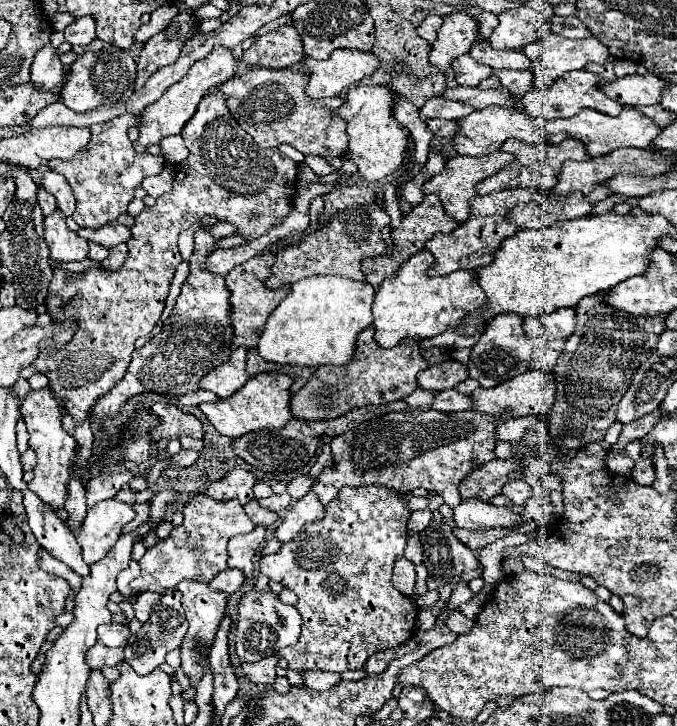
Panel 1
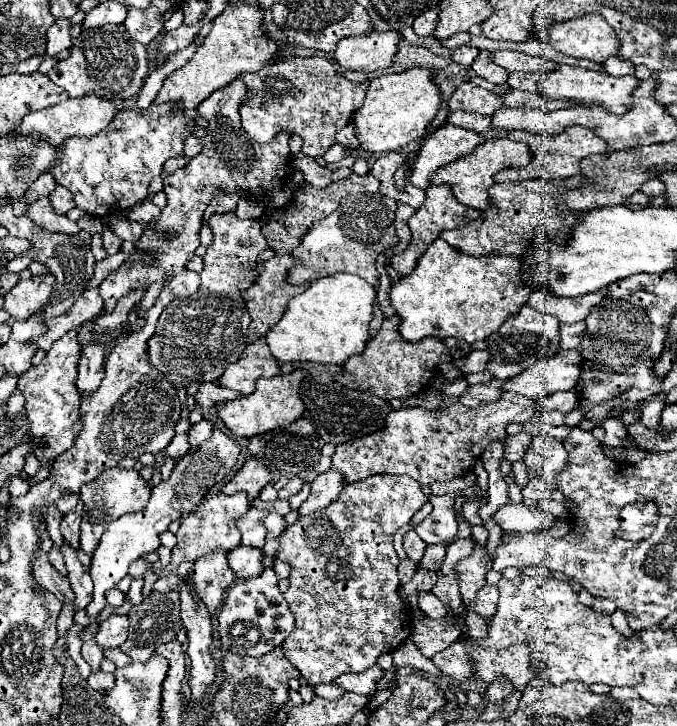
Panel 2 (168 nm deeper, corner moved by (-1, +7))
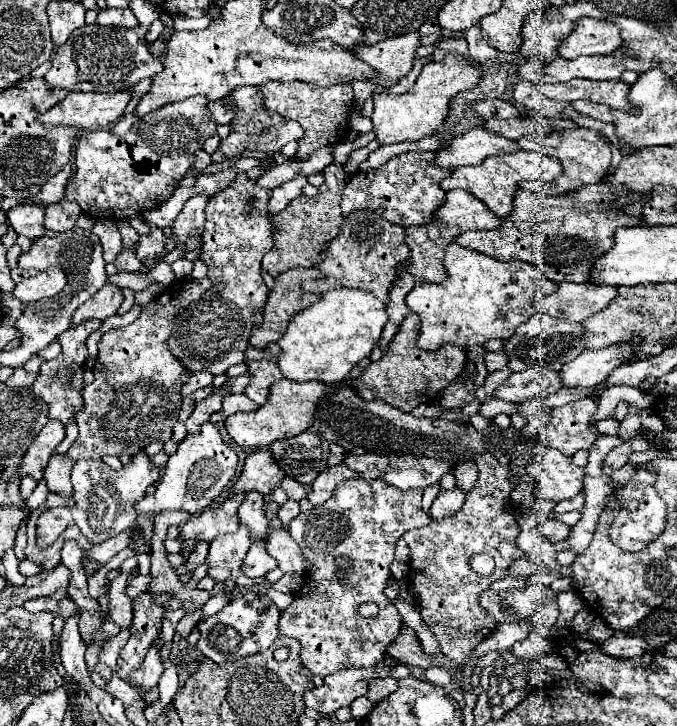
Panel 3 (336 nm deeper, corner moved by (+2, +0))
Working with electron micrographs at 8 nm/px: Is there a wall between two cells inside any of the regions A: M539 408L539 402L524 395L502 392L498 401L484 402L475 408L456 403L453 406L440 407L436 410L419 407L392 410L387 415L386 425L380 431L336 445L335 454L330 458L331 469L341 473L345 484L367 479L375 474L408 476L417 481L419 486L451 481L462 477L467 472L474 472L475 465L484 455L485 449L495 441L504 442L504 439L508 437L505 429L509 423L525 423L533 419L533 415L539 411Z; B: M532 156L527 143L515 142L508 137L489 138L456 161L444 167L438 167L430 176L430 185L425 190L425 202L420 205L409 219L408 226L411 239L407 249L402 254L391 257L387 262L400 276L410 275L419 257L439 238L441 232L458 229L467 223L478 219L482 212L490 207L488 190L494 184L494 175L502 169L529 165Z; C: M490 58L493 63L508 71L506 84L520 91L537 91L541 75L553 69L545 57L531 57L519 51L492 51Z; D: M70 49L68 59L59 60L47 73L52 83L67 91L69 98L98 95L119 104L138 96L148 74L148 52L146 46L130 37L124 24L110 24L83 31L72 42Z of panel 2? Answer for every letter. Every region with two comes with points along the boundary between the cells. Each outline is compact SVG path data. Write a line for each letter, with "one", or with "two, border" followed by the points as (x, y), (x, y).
A: one
B: two, border (430, 184), (446, 184), (459, 202), (482, 211)
C: two, border (508, 72), (511, 70), (523, 70), (538, 71), (541, 74)
D: one

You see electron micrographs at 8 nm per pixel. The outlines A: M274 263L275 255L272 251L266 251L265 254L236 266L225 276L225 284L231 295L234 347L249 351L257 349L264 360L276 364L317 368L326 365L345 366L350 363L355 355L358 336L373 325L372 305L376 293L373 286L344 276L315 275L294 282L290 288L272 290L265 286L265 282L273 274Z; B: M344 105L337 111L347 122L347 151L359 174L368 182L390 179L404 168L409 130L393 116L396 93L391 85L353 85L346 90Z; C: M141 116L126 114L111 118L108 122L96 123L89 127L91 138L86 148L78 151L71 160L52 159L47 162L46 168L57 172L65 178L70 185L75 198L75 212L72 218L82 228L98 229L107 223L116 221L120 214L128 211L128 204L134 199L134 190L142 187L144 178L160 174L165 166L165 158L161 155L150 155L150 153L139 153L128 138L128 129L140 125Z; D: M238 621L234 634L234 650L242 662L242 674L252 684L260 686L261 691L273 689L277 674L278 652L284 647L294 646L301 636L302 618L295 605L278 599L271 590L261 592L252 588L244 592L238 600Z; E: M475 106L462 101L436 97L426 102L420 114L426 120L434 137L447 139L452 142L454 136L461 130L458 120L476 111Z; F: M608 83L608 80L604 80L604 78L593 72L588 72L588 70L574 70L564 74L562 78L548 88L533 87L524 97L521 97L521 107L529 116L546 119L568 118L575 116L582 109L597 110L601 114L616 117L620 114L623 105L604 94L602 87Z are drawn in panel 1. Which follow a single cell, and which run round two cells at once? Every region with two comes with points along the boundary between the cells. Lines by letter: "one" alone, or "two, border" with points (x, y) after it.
A: two, border (290, 288), (290, 291), (277, 304), (265, 321), (264, 329), (257, 339), (257, 348)
B: one
C: one
D: two, border (277, 656), (275, 654), (268, 655), (257, 661), (242, 663)
E: two, border (426, 120), (428, 118), (442, 118), (457, 121)
F: one

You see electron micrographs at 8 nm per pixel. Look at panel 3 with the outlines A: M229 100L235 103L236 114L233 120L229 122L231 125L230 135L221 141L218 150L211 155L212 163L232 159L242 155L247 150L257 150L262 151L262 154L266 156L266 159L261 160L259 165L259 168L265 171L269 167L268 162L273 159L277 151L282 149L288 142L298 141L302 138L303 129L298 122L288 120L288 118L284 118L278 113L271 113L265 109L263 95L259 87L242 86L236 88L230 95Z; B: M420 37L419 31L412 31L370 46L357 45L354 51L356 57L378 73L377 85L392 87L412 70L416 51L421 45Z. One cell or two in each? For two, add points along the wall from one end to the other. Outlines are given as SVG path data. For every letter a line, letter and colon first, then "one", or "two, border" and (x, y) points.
A: one
B: one

